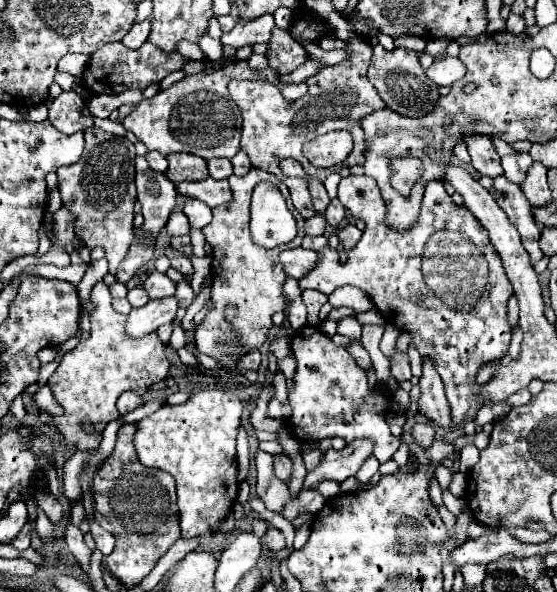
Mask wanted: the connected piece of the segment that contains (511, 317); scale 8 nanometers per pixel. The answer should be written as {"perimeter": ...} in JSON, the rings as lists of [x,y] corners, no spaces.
{"perimeter":[[[512,295],[510,301],[508,301],[508,325],[510,325],[510,331],[514,333],[516,327],[518,327],[518,301],[516,297]]]}

